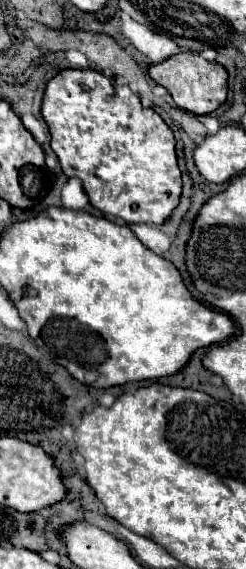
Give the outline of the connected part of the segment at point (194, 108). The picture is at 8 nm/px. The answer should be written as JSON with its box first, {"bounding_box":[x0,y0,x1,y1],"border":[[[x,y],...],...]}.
{"bounding_box":[150,52,228,116],"border":[[[180,52],[160,64],[154,64],[154,66],[150,66],[150,78],[156,84],[164,86],[172,94],[178,108],[182,108],[190,114],[196,114],[196,116],[214,112],[228,98],[228,72],[226,72],[226,68],[218,62],[204,60],[200,54]]]}

